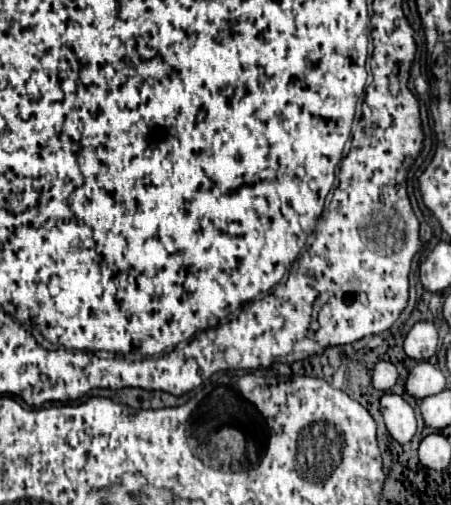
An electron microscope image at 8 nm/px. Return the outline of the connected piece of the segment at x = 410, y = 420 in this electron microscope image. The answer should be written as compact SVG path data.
M391 392L383 394L383 398L381 398L381 414L385 418L385 426L387 426L389 434L397 442L405 444L415 436L415 432L417 432L415 412L409 406L409 402L403 400L401 396L391 394Z

